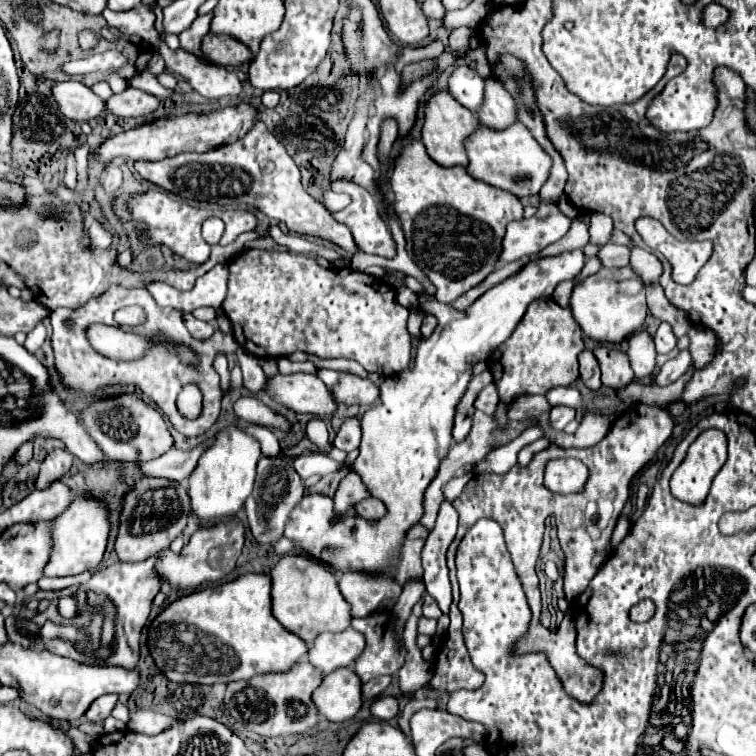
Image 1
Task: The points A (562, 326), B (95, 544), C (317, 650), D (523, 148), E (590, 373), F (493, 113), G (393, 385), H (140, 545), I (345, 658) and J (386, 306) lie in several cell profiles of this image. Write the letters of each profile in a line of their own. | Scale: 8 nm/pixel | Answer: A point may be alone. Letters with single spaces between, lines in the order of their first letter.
A
B
C I
D
E
F
G
H
J

